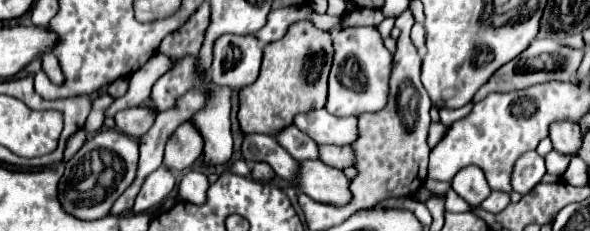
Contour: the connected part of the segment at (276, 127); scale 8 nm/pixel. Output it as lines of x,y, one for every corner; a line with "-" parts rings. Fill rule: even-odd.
298,21
294,23
288,33
264,47
264,59
260,75
254,83
240,89
240,109
238,109
238,121
242,133
264,133
274,137
274,133
280,133
282,127
294,123
294,117
298,113
322,109
326,105
326,91
328,91
328,75
334,47
332,37
324,31
318,31
312,23
-
325,52
325,62
322,75
318,75
318,83
309,81
306,77
309,63
315,54

